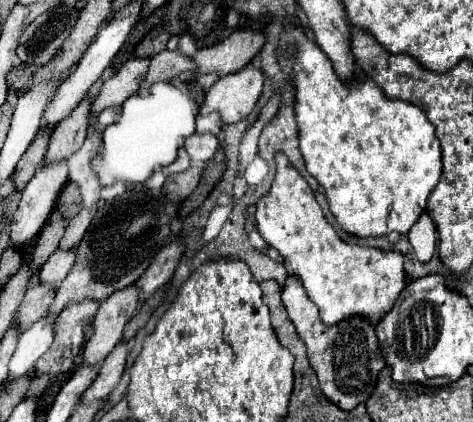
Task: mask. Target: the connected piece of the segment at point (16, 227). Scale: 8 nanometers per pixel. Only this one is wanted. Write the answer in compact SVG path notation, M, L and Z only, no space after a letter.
M62 159L60 163L52 163L52 165L40 165L36 175L28 181L28 185L24 187L22 191L22 199L18 203L18 209L14 213L14 219L12 219L12 245L18 247L18 245L26 245L32 237L36 237L42 229L42 225L48 221L54 205L56 205L56 199L60 195L60 191L64 189L64 185L68 183L68 165L66 165L66 159Z

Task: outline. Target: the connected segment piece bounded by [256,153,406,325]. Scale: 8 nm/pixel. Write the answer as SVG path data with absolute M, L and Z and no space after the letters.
M276 155L276 161L278 167L272 189L256 205L256 221L262 239L286 259L290 273L302 281L306 295L318 305L320 319L326 325L336 325L352 317L378 323L392 311L406 285L402 255L344 243L326 221L306 179L288 163L286 155Z

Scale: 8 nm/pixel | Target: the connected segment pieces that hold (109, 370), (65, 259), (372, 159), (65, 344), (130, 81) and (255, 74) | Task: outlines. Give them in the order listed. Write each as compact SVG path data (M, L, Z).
M120 341L112 353L106 357L106 361L102 363L100 367L100 375L96 377L96 381L90 385L90 389L84 393L82 397L82 403L90 403L94 399L100 399L100 397L106 397L110 395L110 391L118 385L120 377L122 377L122 371L126 367L126 359L128 359L128 353L130 349L126 347L126 341Z
M76 247L56 249L48 257L48 261L42 265L42 269L40 269L40 281L42 283L50 283L50 285L60 285L66 279L68 271L72 269L74 259L76 259Z
M284 27L282 43L296 43L296 55L286 59L286 51L278 51L280 65L296 77L296 121L300 129L300 151L306 161L306 169L326 189L330 211L338 225L356 237L382 237L390 233L408 235L418 217L426 211L430 191L442 175L440 143L434 135L434 127L424 111L406 101L388 99L376 83L368 77L358 77L344 85L332 69L330 59L322 49L306 37L302 27Z
M82 299L72 301L58 317L56 337L44 357L34 367L36 375L58 375L72 369L74 355L80 353L84 343L84 325L92 323L98 311L98 301Z
M132 57L132 59L128 59L112 79L104 81L104 85L102 85L102 89L96 95L96 101L92 105L92 113L98 115L100 111L104 111L110 105L116 111L120 111L122 103L128 97L138 93L144 77L148 73L148 67L150 67L150 57Z
M246 65L236 73L220 77L206 93L200 115L218 111L224 123L238 123L248 117L262 93L264 73L256 65Z

